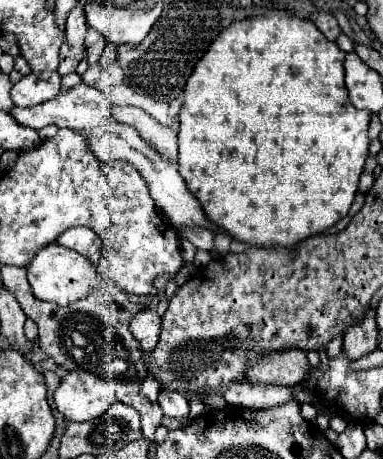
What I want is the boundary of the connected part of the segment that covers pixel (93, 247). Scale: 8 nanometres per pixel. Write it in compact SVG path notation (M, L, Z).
M75 226L75 228L69 228L65 230L57 242L69 250L75 250L87 258L91 258L93 262L99 262L99 256L101 256L101 238L85 228L85 226Z

